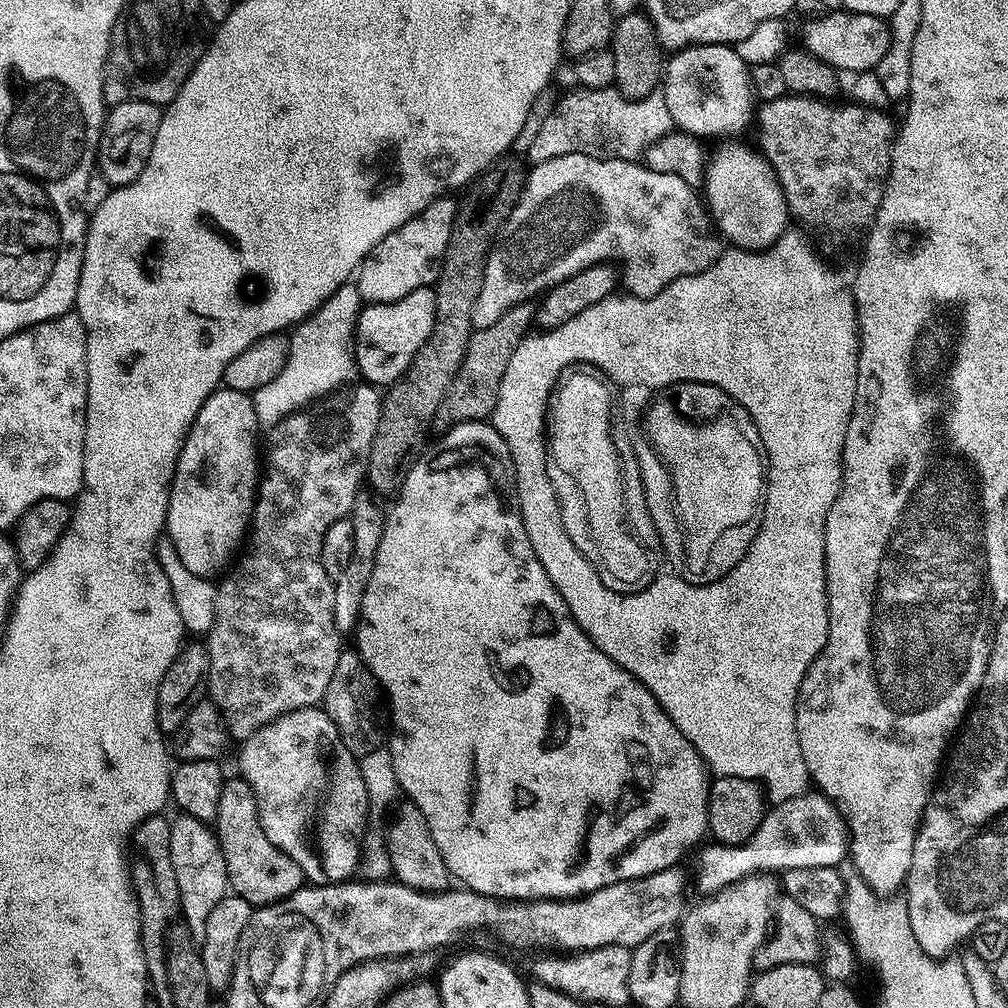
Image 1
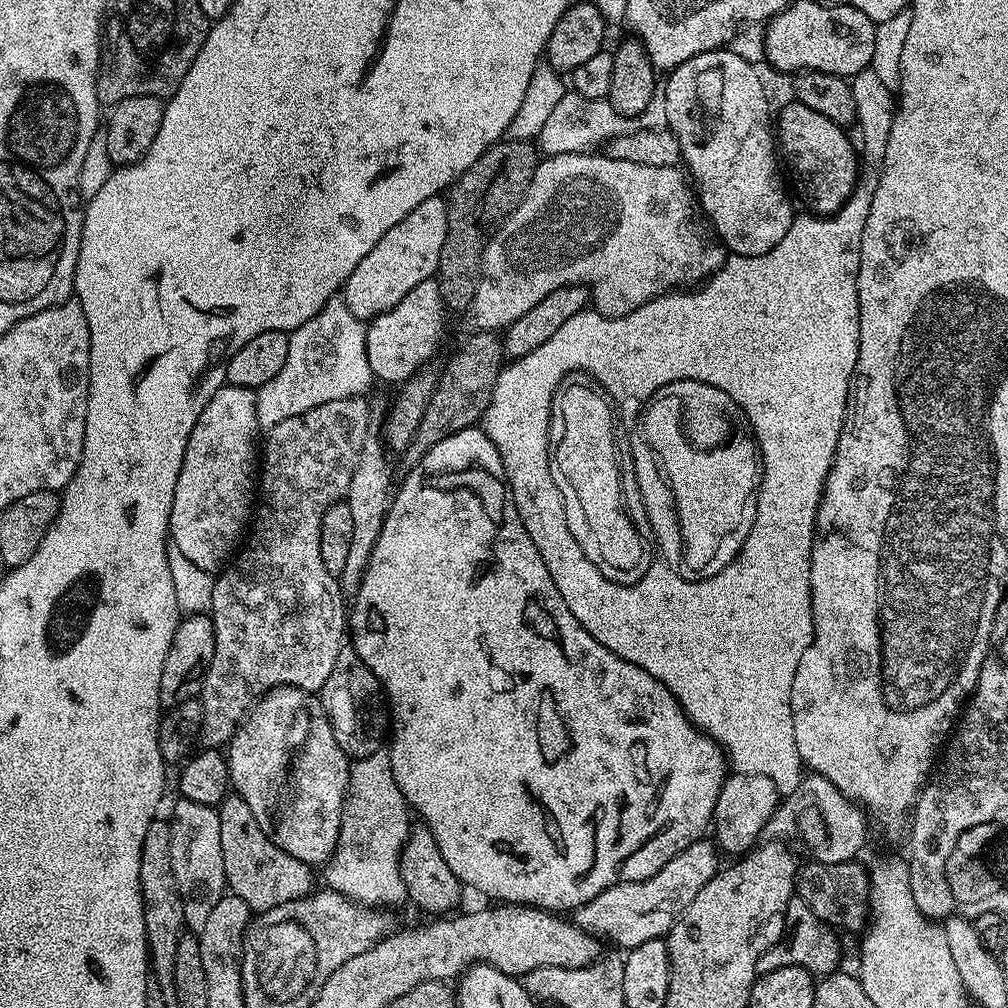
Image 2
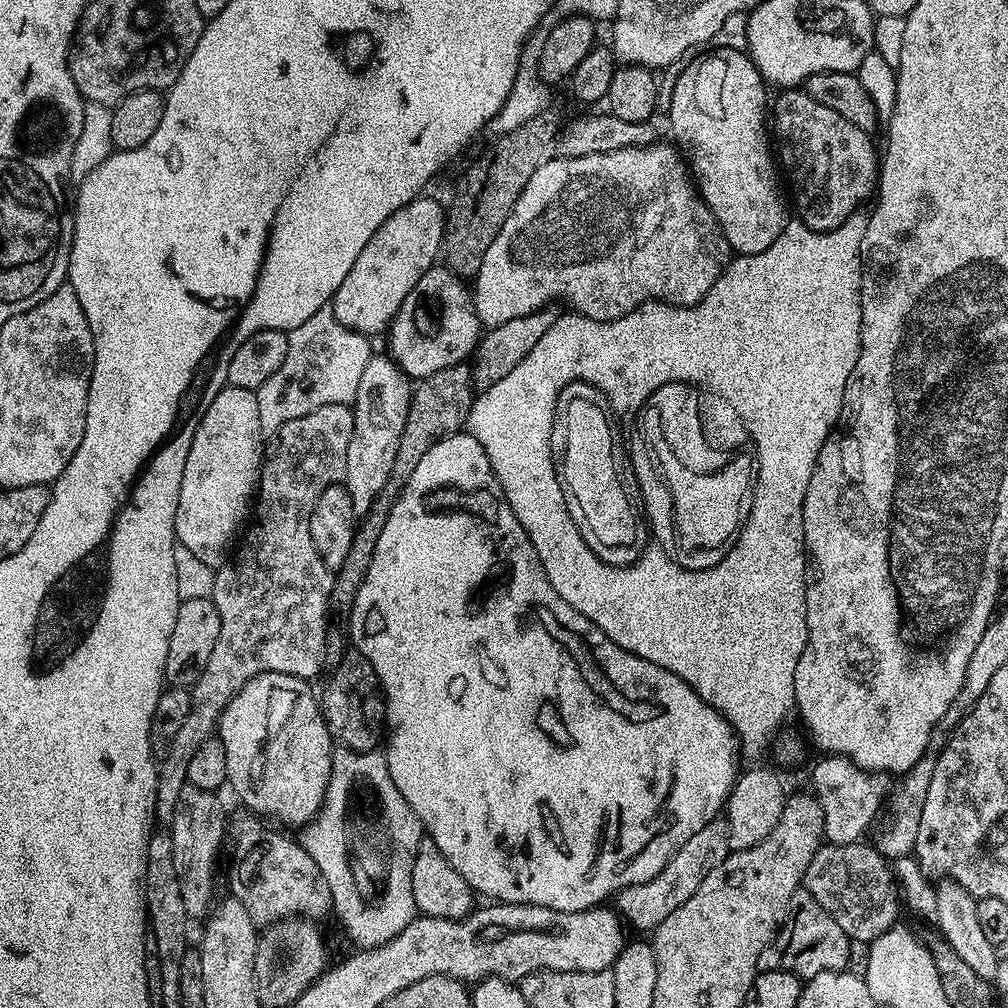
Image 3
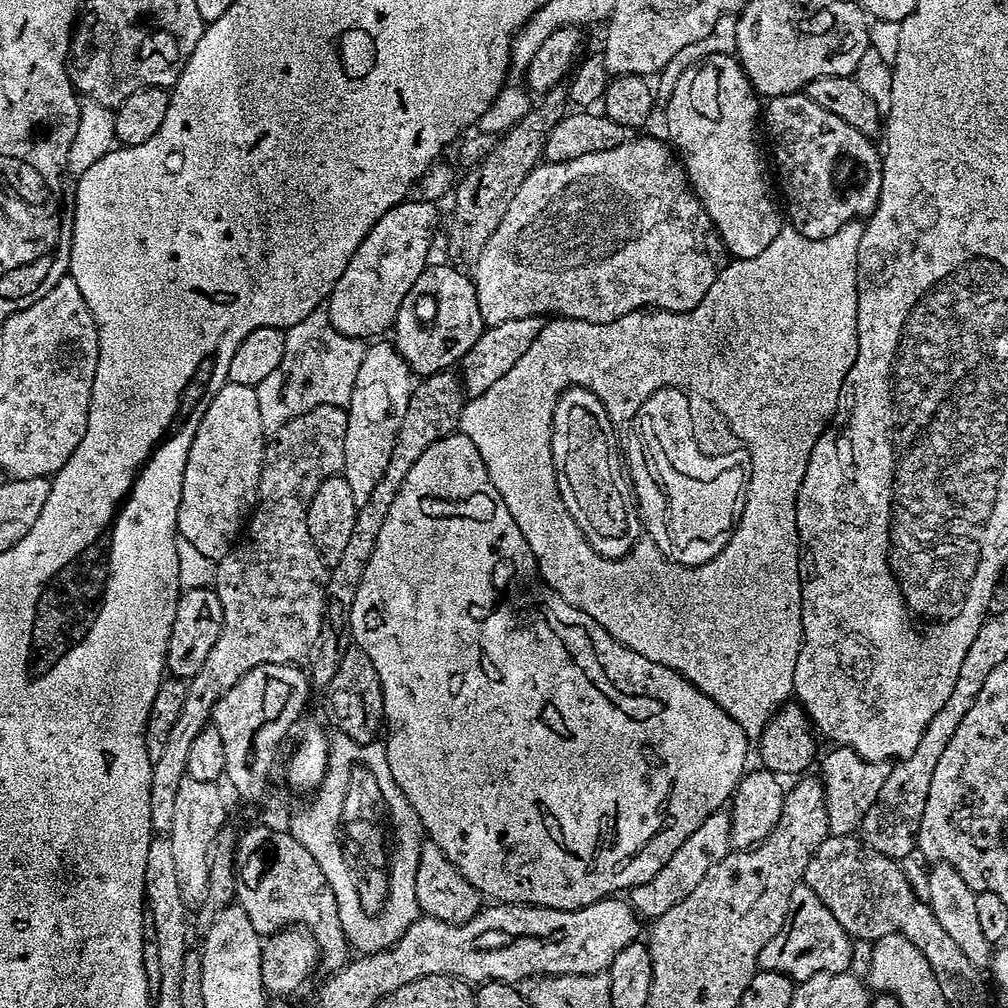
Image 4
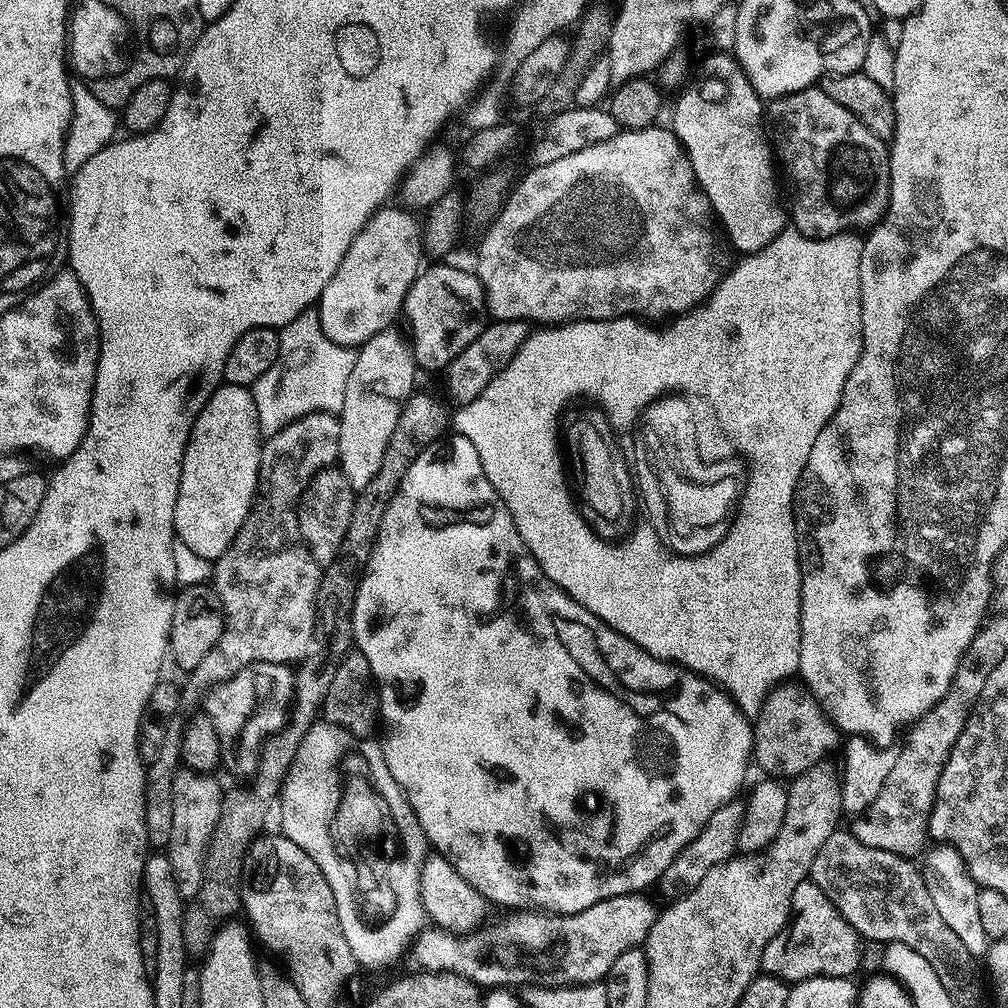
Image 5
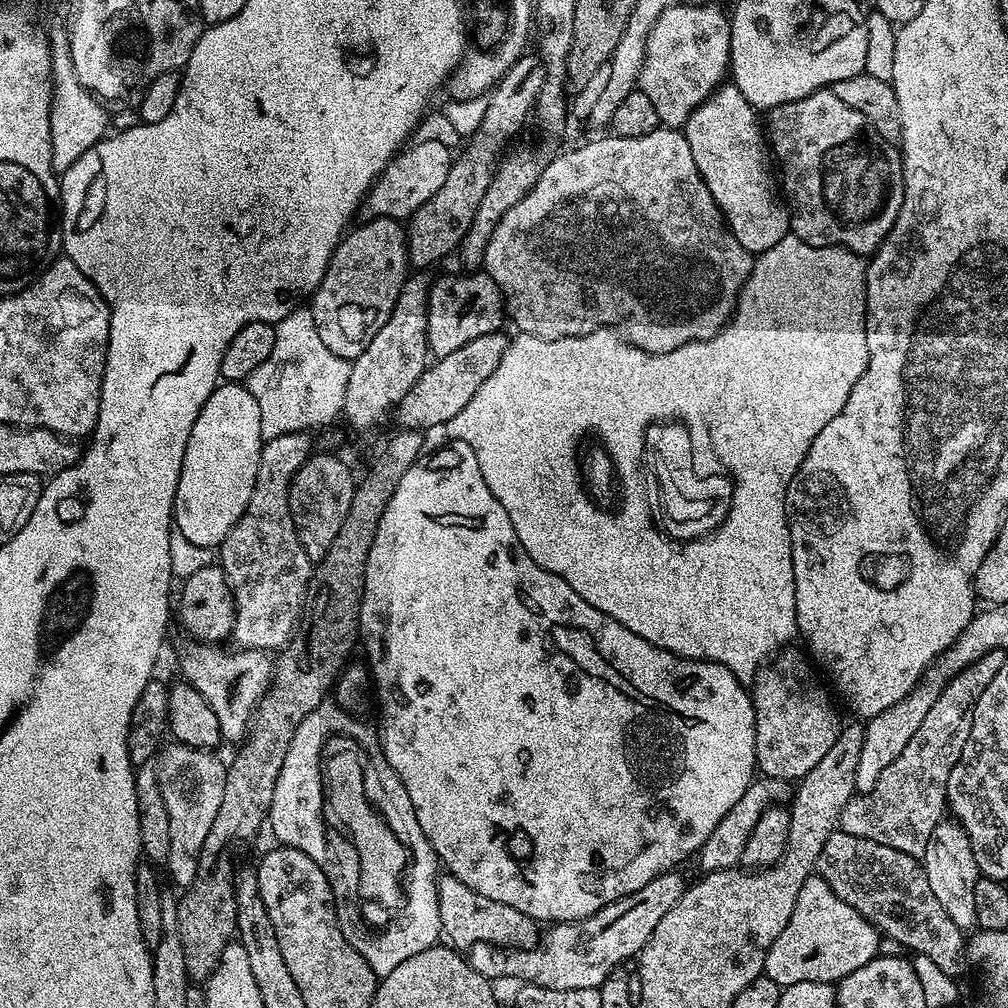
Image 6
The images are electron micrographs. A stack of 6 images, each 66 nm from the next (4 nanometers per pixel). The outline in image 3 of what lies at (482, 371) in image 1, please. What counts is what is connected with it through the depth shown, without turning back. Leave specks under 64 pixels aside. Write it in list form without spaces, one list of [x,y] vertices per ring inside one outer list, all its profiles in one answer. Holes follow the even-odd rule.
[[[467,363],[455,364],[446,370],[438,370],[434,374],[423,377],[412,389],[410,410],[406,414],[406,426],[402,430],[402,438],[398,442],[398,455],[394,458],[394,470],[390,470],[390,478],[386,486],[372,503],[372,508],[363,517],[354,534],[354,542],[350,546],[350,554],[346,554],[346,562],[335,573],[332,582],[331,599],[344,606],[350,606],[356,597],[356,586],[361,576],[366,574],[370,566],[370,558],[374,558],[374,546],[378,546],[378,534],[382,534],[382,526],[386,526],[386,518],[392,509],[392,503],[400,497],[400,491],[406,486],[410,474],[418,467],[418,462],[430,446],[442,442],[448,436],[457,435],[467,425],[468,415],[474,399],[473,369]]]

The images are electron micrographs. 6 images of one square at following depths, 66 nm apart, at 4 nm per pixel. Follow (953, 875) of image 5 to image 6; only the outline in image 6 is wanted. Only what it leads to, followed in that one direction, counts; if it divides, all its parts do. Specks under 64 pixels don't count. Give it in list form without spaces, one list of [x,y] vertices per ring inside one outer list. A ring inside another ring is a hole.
[[[945,818],[938,826],[934,826],[934,834],[930,834],[930,846],[926,846],[922,863],[926,878],[930,878],[930,890],[934,890],[934,898],[942,902],[942,910],[946,910],[950,918],[954,918],[960,929],[975,929],[977,922],[974,912],[974,886],[979,882],[981,875],[978,862],[974,862],[970,838],[961,824],[957,824],[955,819]]]

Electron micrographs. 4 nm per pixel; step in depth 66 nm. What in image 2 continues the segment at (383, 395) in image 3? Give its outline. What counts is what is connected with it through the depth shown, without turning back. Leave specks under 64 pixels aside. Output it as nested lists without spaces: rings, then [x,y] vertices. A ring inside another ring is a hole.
[[[375,438],[365,440],[364,449],[356,459],[354,478],[350,478],[346,497],[346,503],[350,506],[350,514],[354,521],[354,538],[350,542],[350,554],[346,557],[346,566],[342,566],[342,574],[338,577],[338,583],[340,591],[348,598],[355,597],[360,588],[364,571],[370,562],[370,554],[374,550],[374,542],[378,542],[378,534],[382,534],[384,515],[388,512],[390,503],[388,479],[391,478],[392,472],[388,469],[387,458],[384,457],[385,449],[382,447],[381,441],[376,440]]]

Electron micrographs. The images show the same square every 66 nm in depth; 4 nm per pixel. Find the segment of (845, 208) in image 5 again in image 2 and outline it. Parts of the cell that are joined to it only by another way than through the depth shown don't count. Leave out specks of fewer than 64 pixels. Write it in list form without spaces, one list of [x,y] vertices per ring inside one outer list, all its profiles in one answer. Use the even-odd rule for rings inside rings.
[[[791,102],[780,112],[780,121],[775,121],[778,133],[778,148],[788,155],[788,160],[800,171],[804,179],[804,196],[813,213],[821,217],[831,216],[840,211],[852,198],[858,187],[858,148],[847,136],[845,129],[830,118],[810,110],[810,106]]]

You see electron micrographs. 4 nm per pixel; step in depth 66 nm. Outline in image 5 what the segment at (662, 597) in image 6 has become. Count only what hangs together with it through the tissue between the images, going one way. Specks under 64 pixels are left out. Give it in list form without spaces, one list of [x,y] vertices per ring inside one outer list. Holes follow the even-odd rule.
[[[788,226],[761,252],[745,255],[737,264],[735,261],[721,280],[719,287],[712,292],[703,306],[681,315],[671,323],[673,325],[669,329],[666,328],[662,332],[647,328],[650,327],[647,323],[631,316],[618,316],[611,320],[571,320],[568,324],[541,327],[526,337],[514,354],[514,358],[510,358],[510,362],[493,378],[490,386],[486,386],[486,390],[482,390],[482,394],[478,394],[474,402],[457,407],[450,420],[455,435],[464,436],[470,442],[474,442],[474,450],[478,450],[478,458],[482,462],[482,470],[486,470],[486,478],[490,478],[490,486],[494,486],[506,510],[510,510],[510,518],[514,518],[514,526],[518,526],[522,542],[526,542],[530,554],[536,559],[546,578],[550,578],[550,582],[554,582],[567,596],[574,598],[578,606],[586,606],[586,610],[590,610],[590,614],[606,622],[606,626],[618,630],[618,634],[642,646],[646,654],[654,654],[654,658],[669,660],[671,664],[681,664],[689,672],[696,672],[712,683],[720,685],[741,712],[749,718],[757,716],[769,692],[777,684],[791,677],[788,675],[791,672],[793,675],[800,667],[800,547],[796,541],[796,518],[792,514],[792,499],[802,470],[806,466],[806,458],[810,458],[814,441],[818,438],[818,434],[822,434],[822,426],[826,426],[826,422],[830,422],[830,418],[838,410],[846,378],[850,378],[850,370],[854,370],[861,352],[864,351],[860,301],[860,263],[863,245],[863,239],[856,234],[841,234],[818,240],[803,236],[795,227]],[[664,388],[692,388],[692,392],[704,392],[704,396],[708,396],[708,400],[712,400],[712,404],[720,408],[720,420],[724,420],[724,428],[728,428],[728,432],[736,436],[736,444],[740,444],[740,448],[744,448],[744,452],[752,456],[752,488],[748,488],[748,496],[744,496],[744,508],[740,508],[740,520],[736,520],[732,536],[728,536],[728,540],[724,540],[724,544],[720,544],[716,552],[706,553],[704,560],[668,560],[668,556],[664,556],[664,548],[656,544],[656,537],[659,534],[652,536],[653,531],[648,532],[648,528],[641,524],[633,527],[630,534],[625,535],[619,542],[609,542],[584,519],[583,511],[578,507],[573,489],[566,479],[562,436],[556,431],[560,428],[560,411],[575,396],[585,396],[586,399],[593,400],[596,403],[593,405],[602,409],[613,429],[621,430],[620,428],[628,428],[631,424],[633,427],[643,416],[646,408],[663,398]]]

